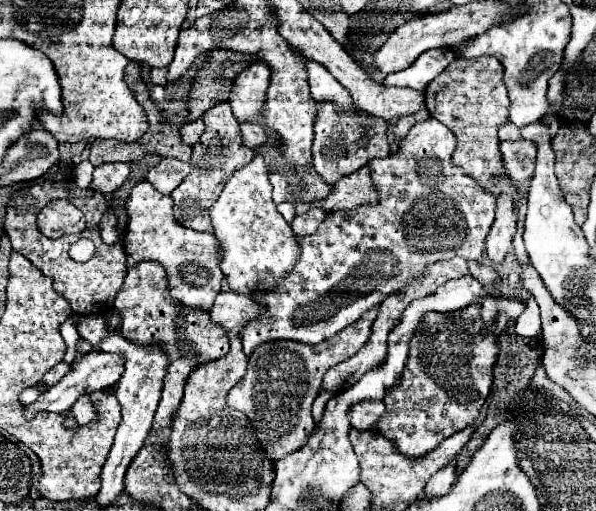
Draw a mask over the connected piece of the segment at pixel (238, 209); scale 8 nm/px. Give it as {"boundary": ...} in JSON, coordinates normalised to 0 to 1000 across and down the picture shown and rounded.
{"boundary":[[[430,303],[423,319],[386,346],[366,393],[352,409],[352,429],[372,499],[369,526],[383,550],[386,569],[430,581],[430,573],[456,566],[456,558],[463,558],[470,542],[480,542],[483,526],[497,519],[503,479],[490,444],[466,417],[463,397],[456,393],[456,362],[440,303]]]}

